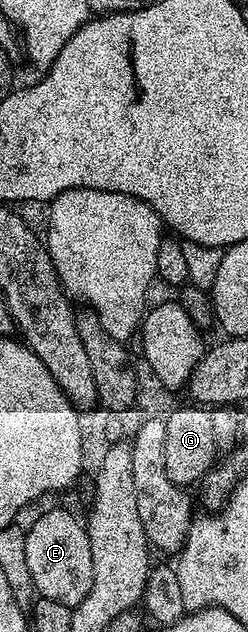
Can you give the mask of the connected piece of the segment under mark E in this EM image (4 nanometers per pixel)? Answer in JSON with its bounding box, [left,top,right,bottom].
[24,508,94,608]

